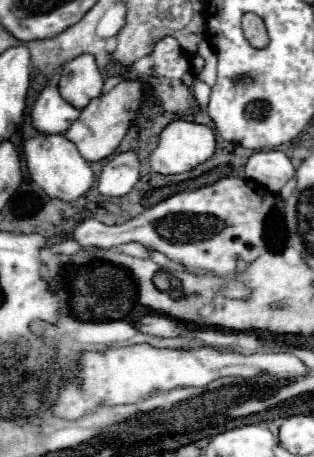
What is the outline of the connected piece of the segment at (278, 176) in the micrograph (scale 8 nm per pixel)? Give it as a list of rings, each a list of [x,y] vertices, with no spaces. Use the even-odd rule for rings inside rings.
[[[258,151],[246,163],[246,177],[278,193],[294,177],[294,167],[284,151]]]

